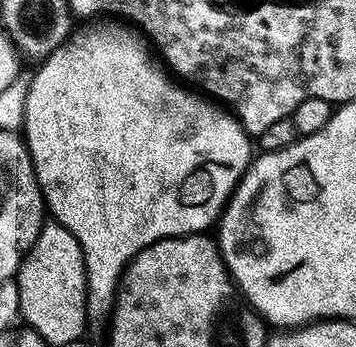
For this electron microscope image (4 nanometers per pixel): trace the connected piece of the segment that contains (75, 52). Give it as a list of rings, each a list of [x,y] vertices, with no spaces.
[[[92,19],[81,25],[84,26],[81,29],[80,26],[73,28],[68,40],[62,42],[49,57],[39,62],[37,69],[40,70],[36,74],[31,74],[22,136],[24,144],[30,151],[30,159],[34,163],[36,182],[44,195],[45,206],[49,210],[60,209],[64,217],[72,217],[67,219],[66,225],[73,231],[79,230],[80,221],[76,217],[84,217],[84,234],[81,232],[78,238],[84,252],[85,271],[88,274],[87,320],[94,323],[94,321],[107,322],[111,318],[112,308],[116,305],[116,288],[120,285],[120,276],[141,251],[162,240],[163,237],[186,237],[189,233],[204,233],[211,225],[213,228],[217,224],[229,197],[252,164],[254,152],[252,153],[252,145],[248,142],[251,141],[249,134],[244,132],[231,112],[169,76],[165,66],[154,56],[149,42],[139,29],[120,19]]]

